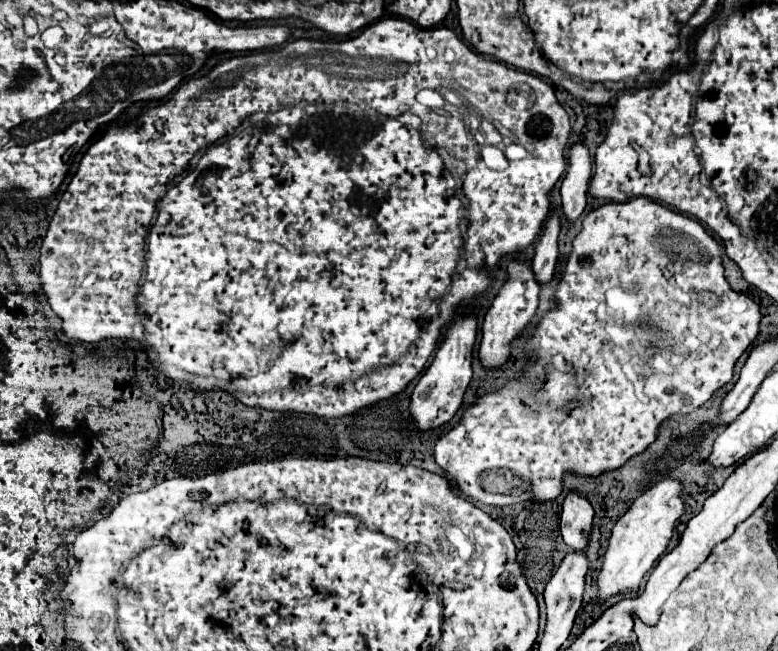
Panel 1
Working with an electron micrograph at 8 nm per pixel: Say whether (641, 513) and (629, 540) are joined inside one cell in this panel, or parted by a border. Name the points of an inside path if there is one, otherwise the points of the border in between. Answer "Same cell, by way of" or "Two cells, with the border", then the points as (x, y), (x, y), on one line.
Same cell, by way of (634, 525)

